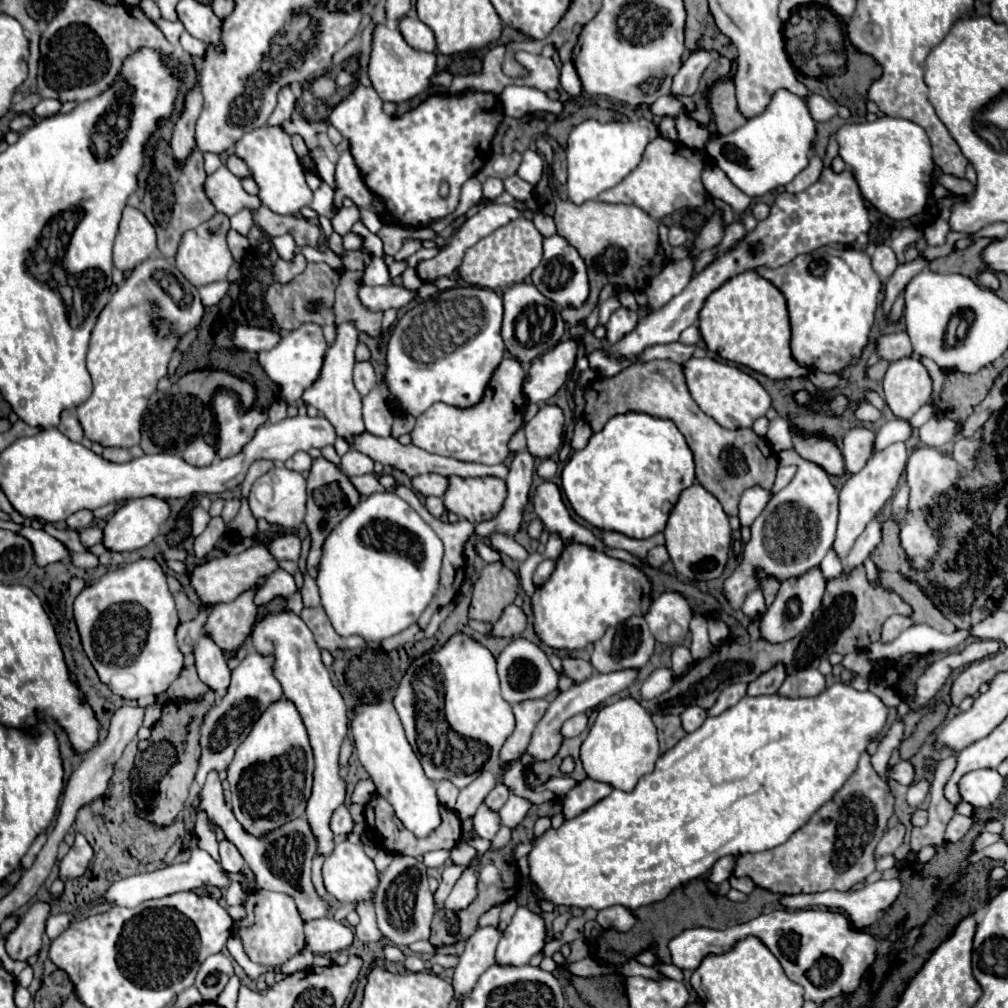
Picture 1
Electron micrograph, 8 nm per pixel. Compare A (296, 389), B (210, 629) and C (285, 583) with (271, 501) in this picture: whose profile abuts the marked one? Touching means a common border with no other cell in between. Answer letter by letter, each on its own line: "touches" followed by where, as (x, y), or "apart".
A: apart
B: apart
C: apart

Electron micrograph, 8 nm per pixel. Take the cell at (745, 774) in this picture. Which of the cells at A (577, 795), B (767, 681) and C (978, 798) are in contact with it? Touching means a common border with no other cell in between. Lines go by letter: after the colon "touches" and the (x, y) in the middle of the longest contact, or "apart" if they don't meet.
A: touches (589, 807)
B: touches (762, 694)
C: apart

